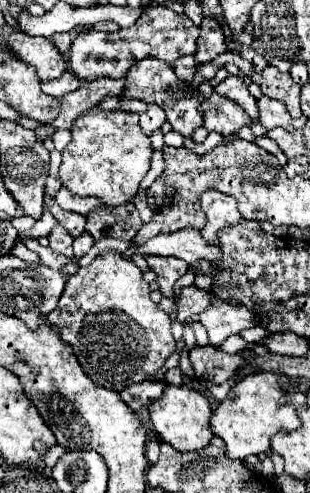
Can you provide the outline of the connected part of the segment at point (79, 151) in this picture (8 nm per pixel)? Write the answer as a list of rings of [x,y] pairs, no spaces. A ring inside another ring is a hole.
[[[90,109],[82,117],[78,117],[72,125],[72,141],[62,151],[62,165],[60,165],[60,179],[64,187],[68,187],[72,193],[88,195],[100,199],[108,207],[124,205],[132,201],[132,197],[140,189],[140,181],[146,177],[150,169],[150,157],[152,157],[152,145],[148,135],[138,125],[136,113],[122,113],[122,111],[98,111]]]

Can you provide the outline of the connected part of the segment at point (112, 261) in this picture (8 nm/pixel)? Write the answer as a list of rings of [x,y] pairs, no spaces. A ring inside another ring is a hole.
[[[114,249],[102,251],[88,267],[80,267],[66,281],[58,307],[46,319],[48,325],[58,331],[60,339],[74,349],[84,373],[98,385],[112,391],[122,391],[128,385],[142,383],[144,379],[152,377],[174,353],[176,345],[170,331],[172,321],[156,303],[150,301],[150,285],[144,281],[142,271]]]

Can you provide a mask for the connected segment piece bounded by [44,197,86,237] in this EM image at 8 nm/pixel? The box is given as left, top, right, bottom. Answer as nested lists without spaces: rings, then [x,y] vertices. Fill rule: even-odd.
[[[46,197],[44,199],[46,205],[50,207],[52,215],[58,219],[58,223],[62,227],[66,227],[66,231],[72,235],[72,237],[78,237],[84,233],[84,225],[86,225],[86,217],[78,215],[78,213],[72,213],[72,211],[64,211],[58,207],[58,203],[52,199],[52,197]]]

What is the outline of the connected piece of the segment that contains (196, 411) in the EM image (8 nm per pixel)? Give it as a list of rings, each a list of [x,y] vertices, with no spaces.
[[[166,385],[164,393],[160,395],[160,399],[152,401],[148,405],[150,409],[150,419],[154,423],[154,431],[156,435],[160,435],[162,441],[170,443],[174,449],[178,451],[194,451],[194,449],[202,449],[210,443],[212,433],[208,429],[208,419],[210,419],[210,403],[208,399],[190,387],[174,387],[174,385]]]

